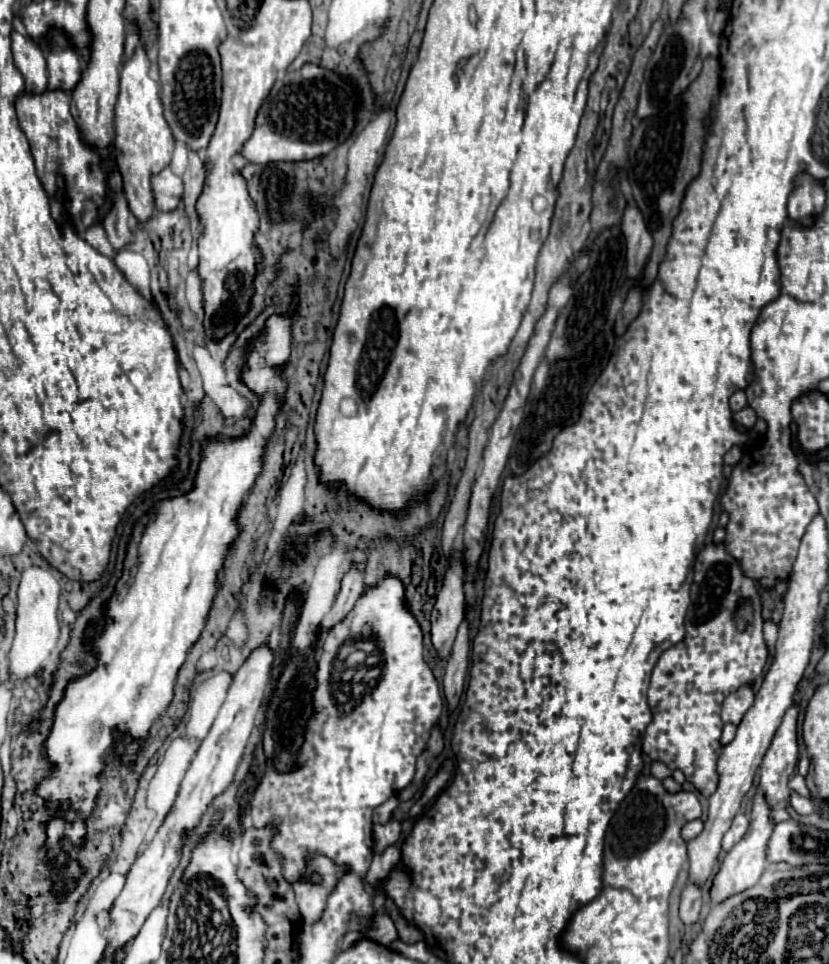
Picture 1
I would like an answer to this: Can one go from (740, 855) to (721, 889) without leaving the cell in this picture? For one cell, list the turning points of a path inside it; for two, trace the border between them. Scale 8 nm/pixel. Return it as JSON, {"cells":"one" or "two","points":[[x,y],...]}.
{"cells":"one","points":[[725,876]]}

